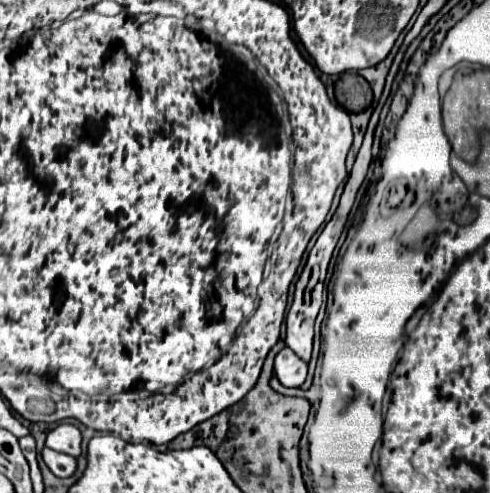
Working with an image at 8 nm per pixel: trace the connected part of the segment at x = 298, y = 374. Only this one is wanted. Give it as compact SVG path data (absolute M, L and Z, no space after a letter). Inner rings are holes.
M285 347L275 357L275 377L283 387L301 387L307 377L307 363Z

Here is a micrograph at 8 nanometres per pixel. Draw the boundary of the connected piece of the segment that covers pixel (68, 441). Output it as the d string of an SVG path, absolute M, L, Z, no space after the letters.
M61 423L47 435L47 447L71 457L81 455L81 431L75 425Z

